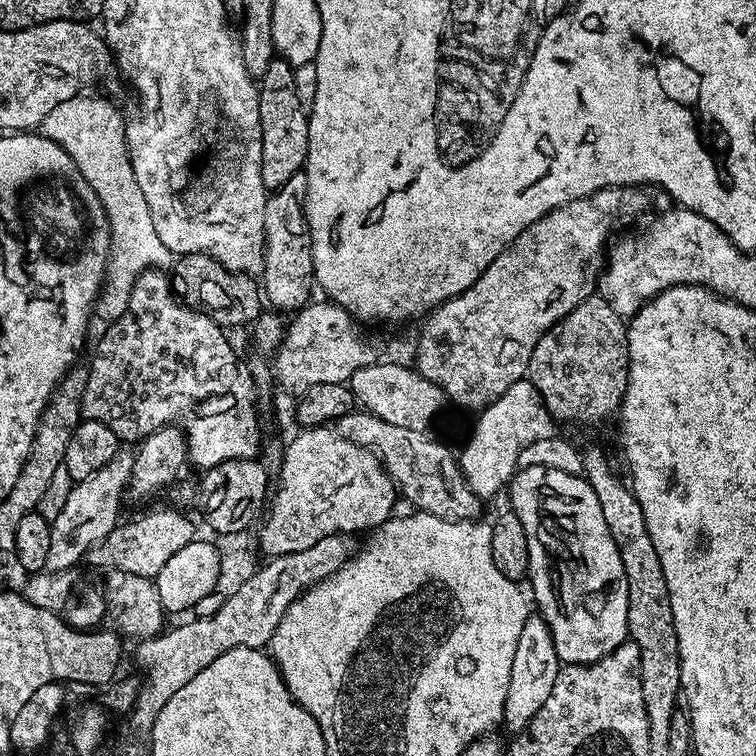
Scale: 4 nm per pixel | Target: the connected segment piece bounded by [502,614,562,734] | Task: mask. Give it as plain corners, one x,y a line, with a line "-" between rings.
539,614
529,615
528,621
522,626
522,634
518,634
518,647
514,650
514,666
510,666
510,686
506,690
506,702
504,703
503,727
509,728
509,733
521,732
524,727
542,710
550,690
554,687
554,678
558,678
561,670
561,662
554,650
554,638
546,626
546,622

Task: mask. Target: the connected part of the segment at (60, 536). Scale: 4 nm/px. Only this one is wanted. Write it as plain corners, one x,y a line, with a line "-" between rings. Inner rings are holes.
121,450
114,454
114,458
110,458
110,462
106,462
106,466
102,466
102,470
94,470
94,474
90,474
90,478
86,478
85,480
77,480
72,485
72,489
70,490
70,498
66,498
66,506
62,506
62,510
58,513
58,518
54,518
50,523
52,526
52,533
50,534
50,554
48,555
48,566
47,571
49,572
68,572
72,570
72,567
75,566
79,560
83,561
87,554
96,544
100,544
104,538
111,531
114,531
116,526
118,525
118,521
121,519
120,516
120,500
122,504
122,499
126,494
126,487
128,485
128,479
130,478
130,470
134,466
134,455
131,451
127,452
127,450

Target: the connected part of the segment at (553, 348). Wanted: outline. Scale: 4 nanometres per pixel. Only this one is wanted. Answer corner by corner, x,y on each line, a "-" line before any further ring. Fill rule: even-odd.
598,294
570,310
534,346
527,379
540,392
557,421
596,424
615,413
628,389
628,330
625,317
614,314

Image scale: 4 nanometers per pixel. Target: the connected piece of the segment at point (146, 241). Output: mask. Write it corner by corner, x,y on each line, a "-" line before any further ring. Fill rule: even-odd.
81,94
54,106
50,114
46,114
42,125
43,135
49,136
58,146
64,148
66,154
78,166
82,178
90,182
94,194
104,207
104,213
108,215
108,230
112,234
112,246
108,258
108,270
106,283
96,297
94,312
104,319
104,322
111,322
119,318
124,312
130,300
130,290
134,282
145,272
145,270
168,270
173,267
174,253
162,246
162,238
158,238
158,230
154,230
154,218
150,218
150,206
146,206
146,198
142,198
142,190
138,190
138,182
134,178
134,170
130,166
128,147
124,141
125,117
120,117
120,112
108,100
100,96
87,96

